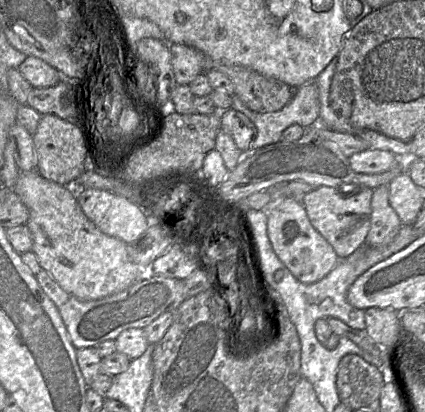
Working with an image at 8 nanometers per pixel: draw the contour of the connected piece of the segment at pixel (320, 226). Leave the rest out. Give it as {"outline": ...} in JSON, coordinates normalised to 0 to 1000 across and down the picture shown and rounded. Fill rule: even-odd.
{"outline":[[[753,451],[715,471],[715,505],[732,544],[779,592],[800,631],[814,629],[859,590],[873,544],[878,461],[868,454],[826,454],[805,464],[800,456]]]}

